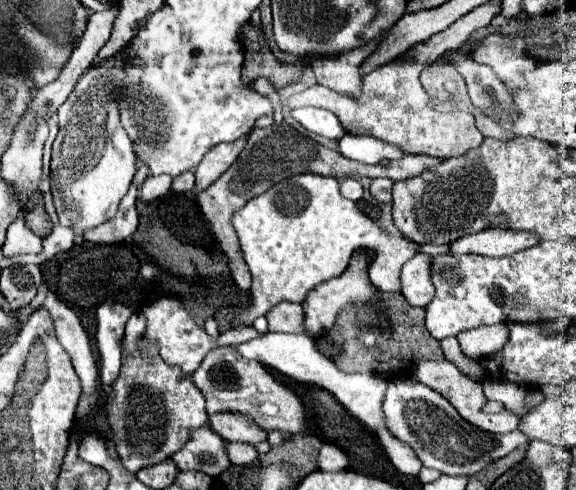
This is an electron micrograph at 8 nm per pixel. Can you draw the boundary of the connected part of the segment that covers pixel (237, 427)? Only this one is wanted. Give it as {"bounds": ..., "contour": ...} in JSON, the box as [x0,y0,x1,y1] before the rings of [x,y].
{"bounds":[209,412,267,446],"contour":[[[217,412],[209,416],[209,426],[213,432],[217,432],[223,440],[229,442],[245,442],[255,446],[267,438],[267,432],[263,432],[263,428],[251,422],[247,414]]]}

